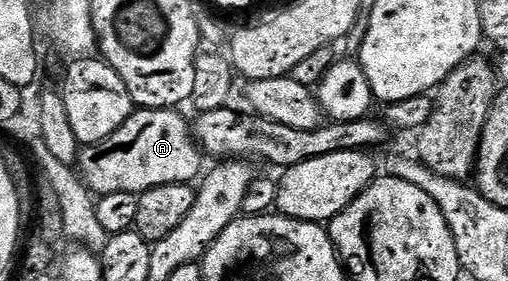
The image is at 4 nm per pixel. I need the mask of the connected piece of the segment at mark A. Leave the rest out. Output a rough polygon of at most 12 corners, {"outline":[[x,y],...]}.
{"outline":[[175,109],[136,110],[79,152],[96,196],[194,184],[205,159]]}

